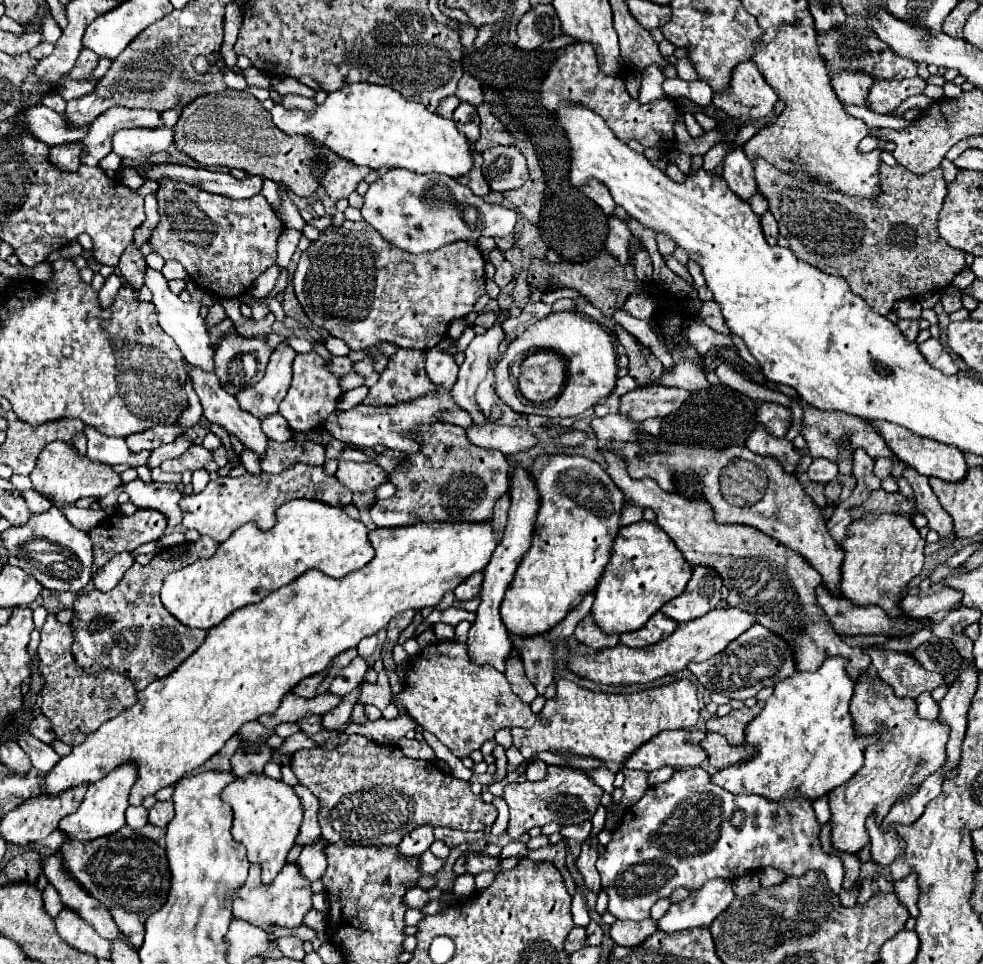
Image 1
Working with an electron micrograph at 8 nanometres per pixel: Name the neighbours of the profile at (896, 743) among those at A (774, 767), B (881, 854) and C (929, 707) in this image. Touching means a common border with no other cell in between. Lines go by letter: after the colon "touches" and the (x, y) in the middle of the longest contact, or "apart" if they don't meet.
A: touches (858, 735)
B: touches (866, 824)
C: touches (919, 715)

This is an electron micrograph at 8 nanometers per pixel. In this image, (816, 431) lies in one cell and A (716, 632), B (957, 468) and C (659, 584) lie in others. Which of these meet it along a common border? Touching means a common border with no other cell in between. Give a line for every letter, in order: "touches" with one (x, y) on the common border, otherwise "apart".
A: apart
B: touches (883, 440)
C: apart

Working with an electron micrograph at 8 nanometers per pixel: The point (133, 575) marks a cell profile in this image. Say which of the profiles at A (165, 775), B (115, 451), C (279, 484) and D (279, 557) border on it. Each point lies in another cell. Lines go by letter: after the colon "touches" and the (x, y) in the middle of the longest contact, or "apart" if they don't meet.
A: touches (177, 667)
B: apart
C: touches (211, 538)
D: touches (161, 589)

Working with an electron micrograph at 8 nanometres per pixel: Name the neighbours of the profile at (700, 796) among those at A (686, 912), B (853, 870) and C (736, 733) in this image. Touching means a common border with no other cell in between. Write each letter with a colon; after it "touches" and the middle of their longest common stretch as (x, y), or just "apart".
A: touches (711, 879)
B: touches (843, 869)
C: apart

